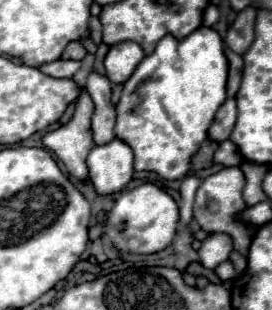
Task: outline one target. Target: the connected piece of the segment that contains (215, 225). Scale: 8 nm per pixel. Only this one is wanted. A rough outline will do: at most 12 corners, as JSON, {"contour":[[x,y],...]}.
{"contour":[[237,166],[201,182],[193,218],[201,230],[231,234],[247,252],[253,224],[247,208],[245,176]]}

